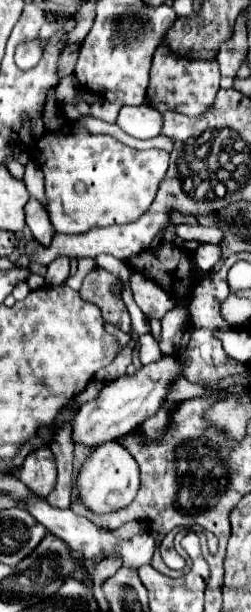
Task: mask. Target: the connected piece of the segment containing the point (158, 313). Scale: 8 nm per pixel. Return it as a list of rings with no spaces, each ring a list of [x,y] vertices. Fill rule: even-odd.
[[[139,273],[131,275],[131,291],[135,303],[148,319],[161,320],[171,308],[171,295],[159,289],[155,283],[139,277]]]

